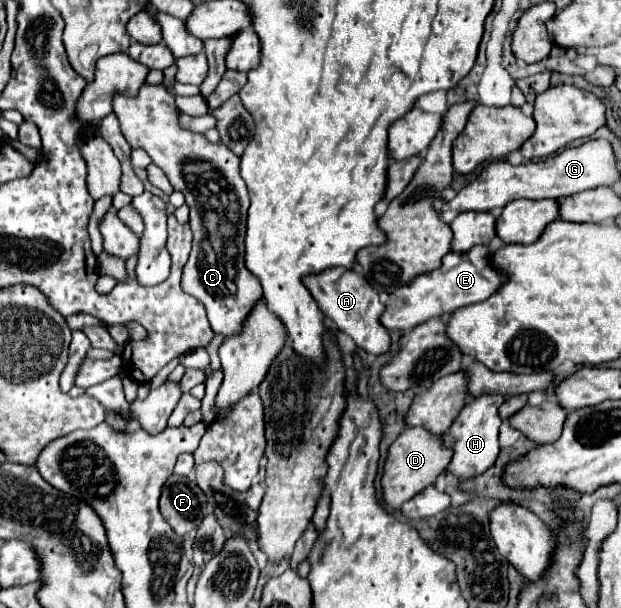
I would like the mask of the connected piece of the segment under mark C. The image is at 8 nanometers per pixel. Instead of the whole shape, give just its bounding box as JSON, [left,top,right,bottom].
[113,83,261,335]

